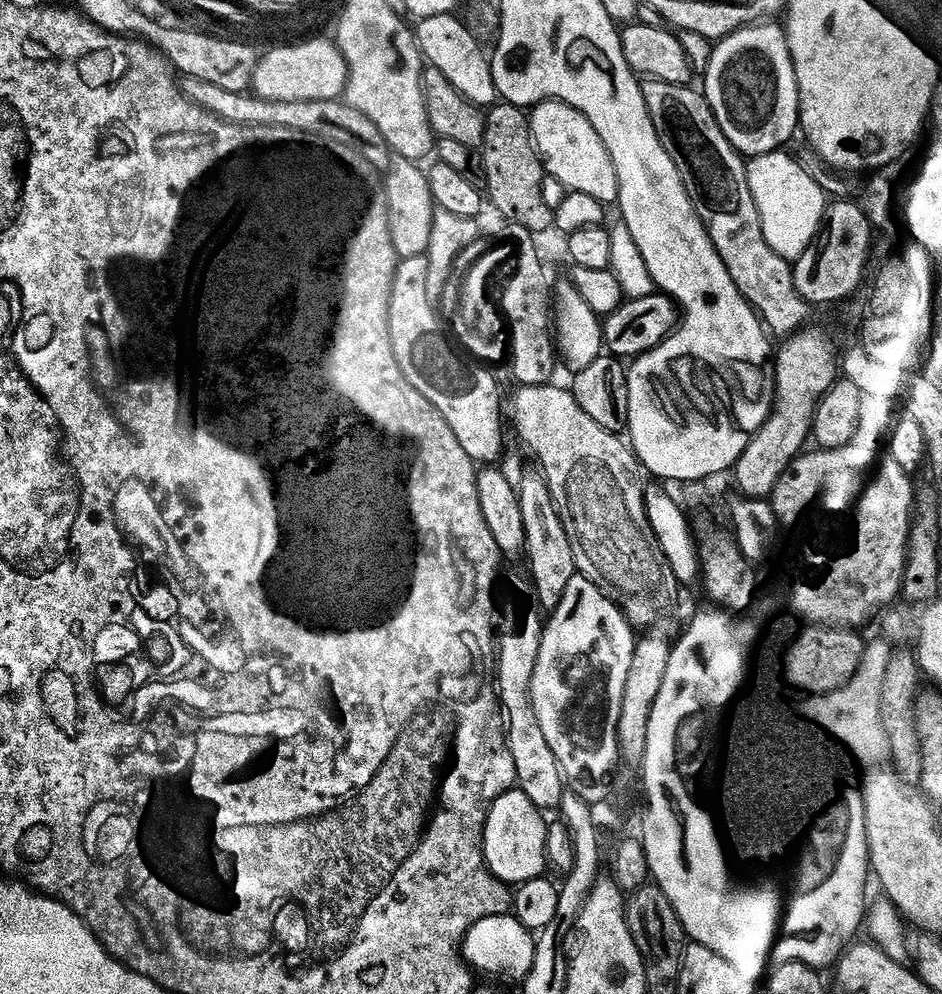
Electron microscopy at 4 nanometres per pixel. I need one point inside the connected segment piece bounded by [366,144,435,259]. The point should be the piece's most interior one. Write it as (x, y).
(407, 192)

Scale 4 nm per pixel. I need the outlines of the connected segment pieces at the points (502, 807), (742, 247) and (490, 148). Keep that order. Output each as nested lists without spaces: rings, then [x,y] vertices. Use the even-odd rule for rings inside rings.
[[[519,790],[503,792],[488,806],[482,829],[482,851],[484,867],[495,880],[509,886],[519,886],[527,880],[538,880],[545,875],[546,868],[546,823],[541,809],[535,808]]]
[[[648,78],[643,81],[646,110],[650,114],[650,122],[654,122],[654,130],[662,142],[662,150],[670,154],[670,162],[684,179],[684,189],[690,199],[718,258],[726,266],[734,286],[742,294],[742,298],[756,312],[763,326],[771,335],[787,338],[801,326],[807,325],[809,304],[800,297],[792,286],[792,269],[789,261],[780,256],[764,241],[758,210],[754,206],[754,198],[748,186],[748,169],[745,157],[722,134],[708,101],[692,86],[671,84],[670,82]]]
[[[503,102],[493,105],[485,115],[484,142],[480,150],[486,176],[486,196],[489,203],[506,218],[509,223],[522,225],[533,235],[553,229],[555,211],[544,198],[542,190],[546,173],[540,156],[532,144],[527,113],[513,104]]]

